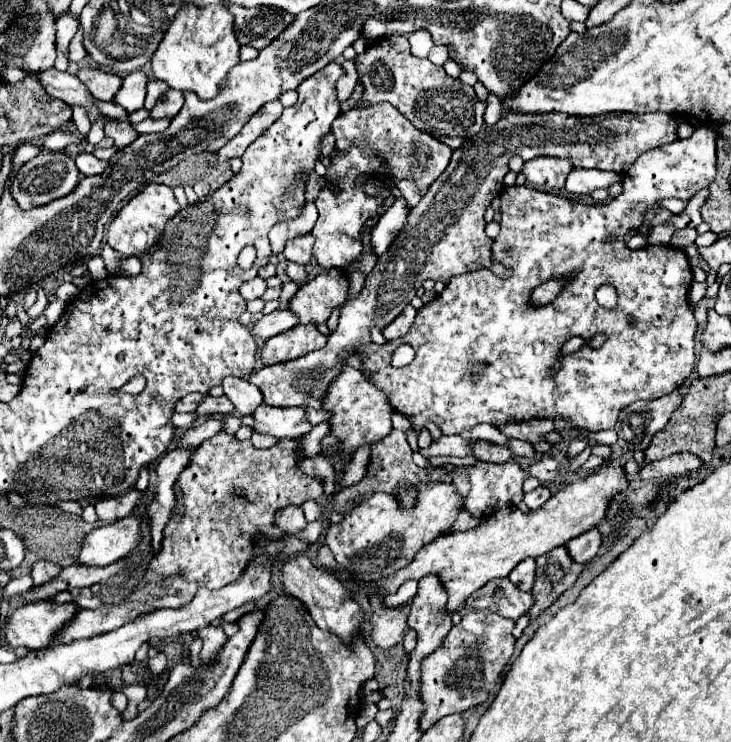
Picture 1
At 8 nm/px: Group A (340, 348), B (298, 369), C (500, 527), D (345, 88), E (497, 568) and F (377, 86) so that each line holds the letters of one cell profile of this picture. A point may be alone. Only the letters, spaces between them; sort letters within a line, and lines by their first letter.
A B
C E
D
F

